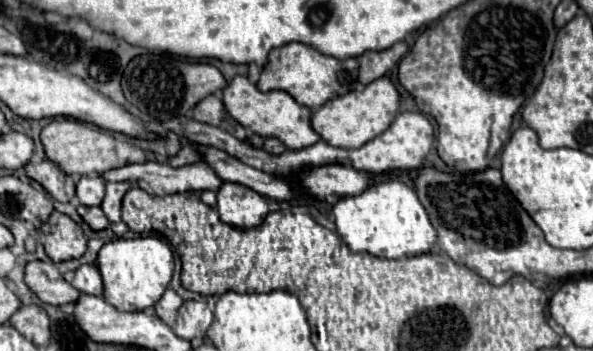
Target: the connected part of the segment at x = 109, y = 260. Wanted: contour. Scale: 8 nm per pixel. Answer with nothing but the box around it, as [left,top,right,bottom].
[96,236,174,312]

